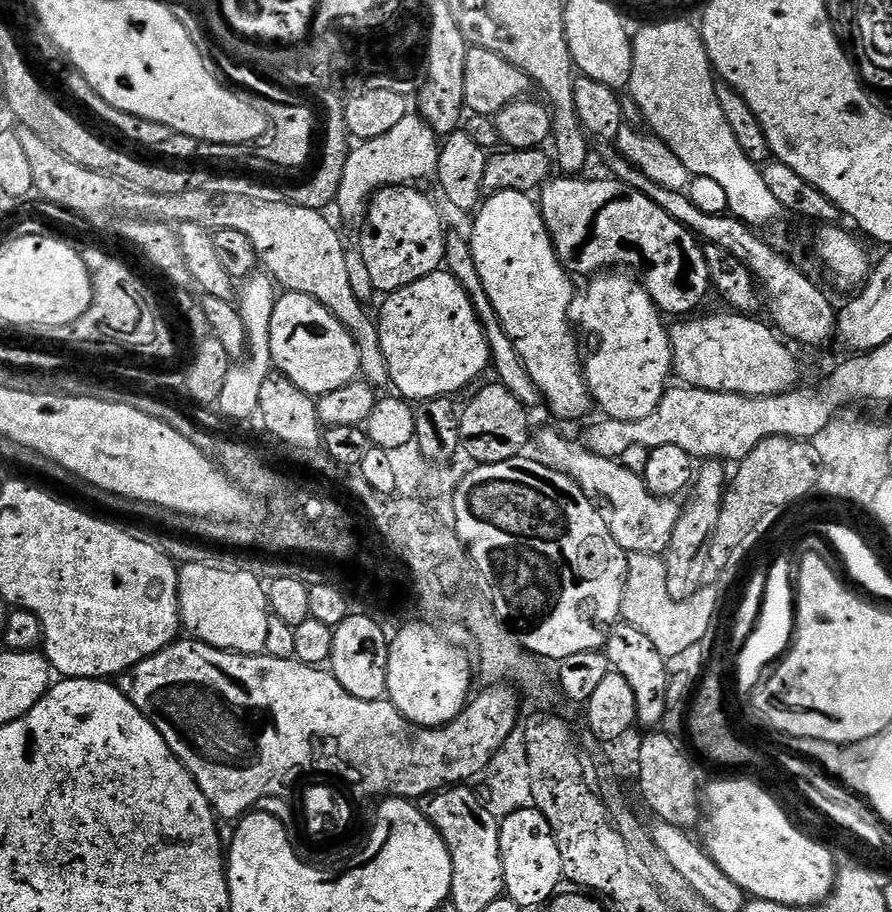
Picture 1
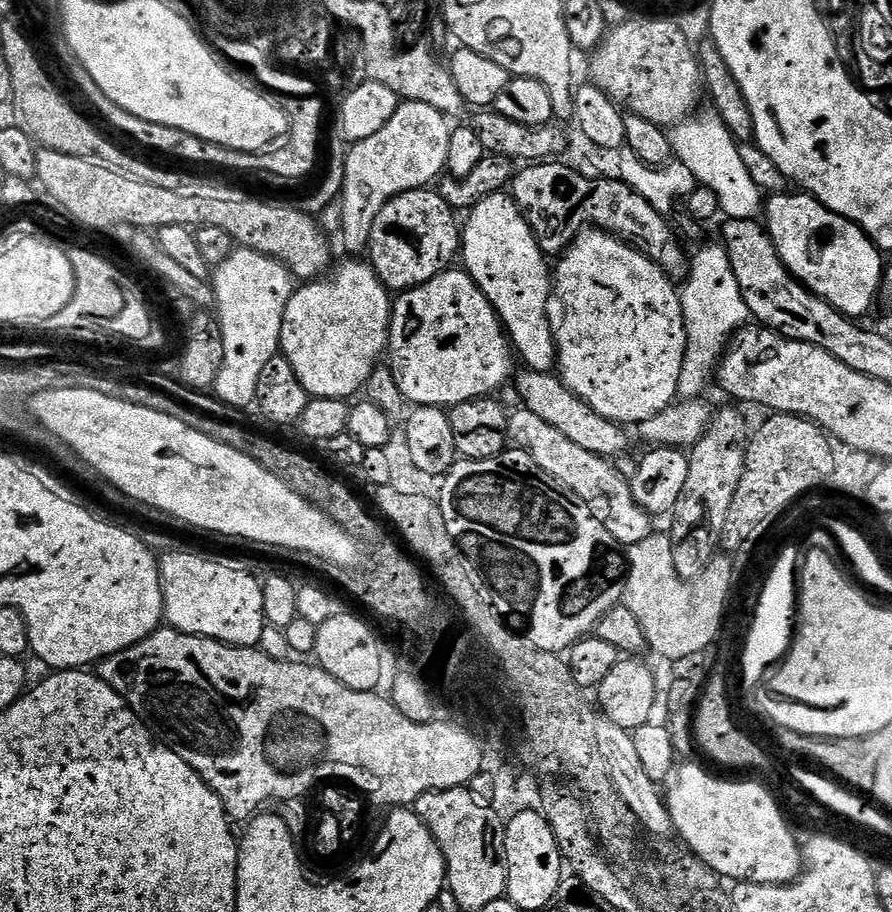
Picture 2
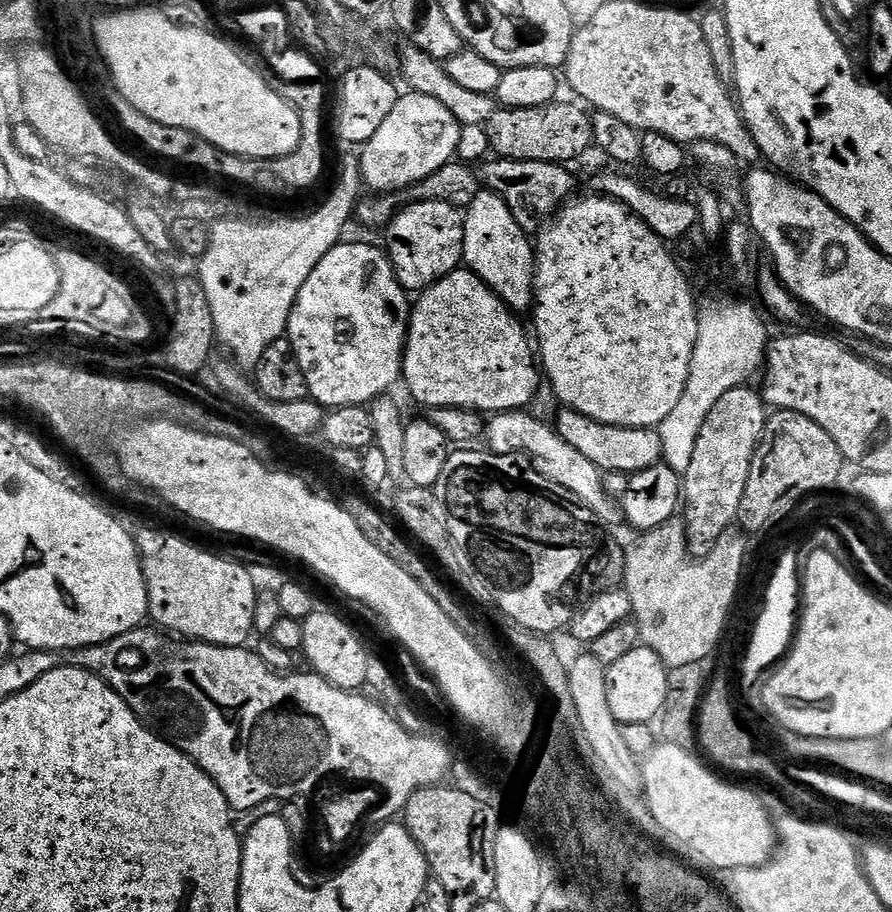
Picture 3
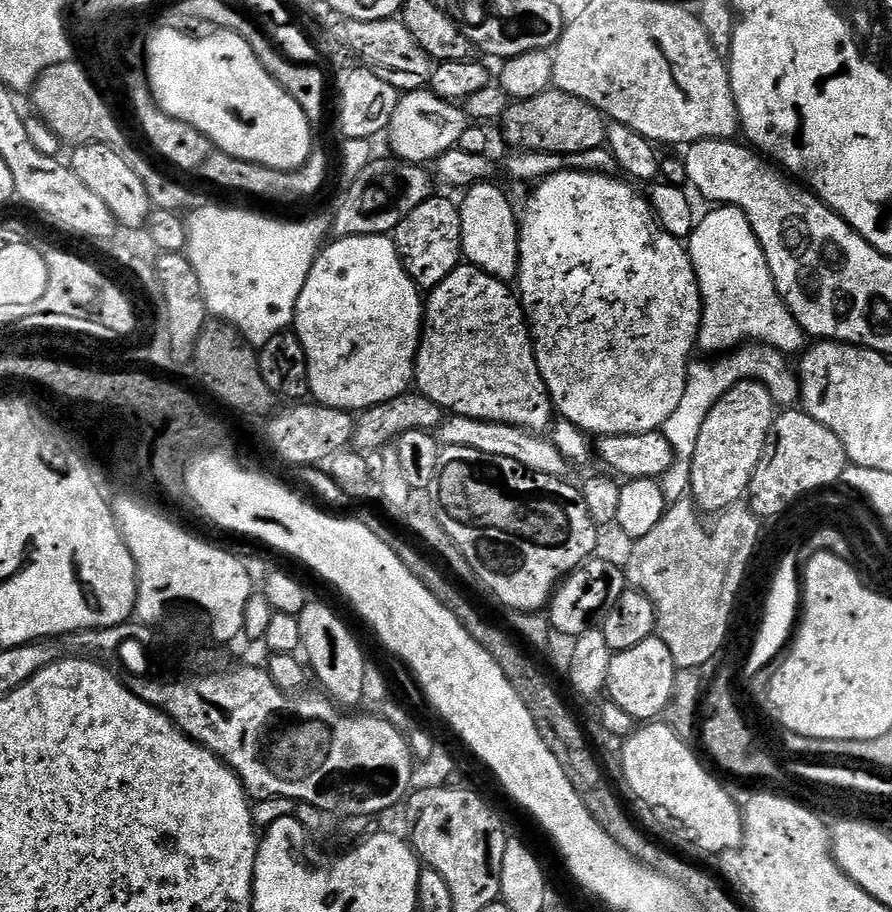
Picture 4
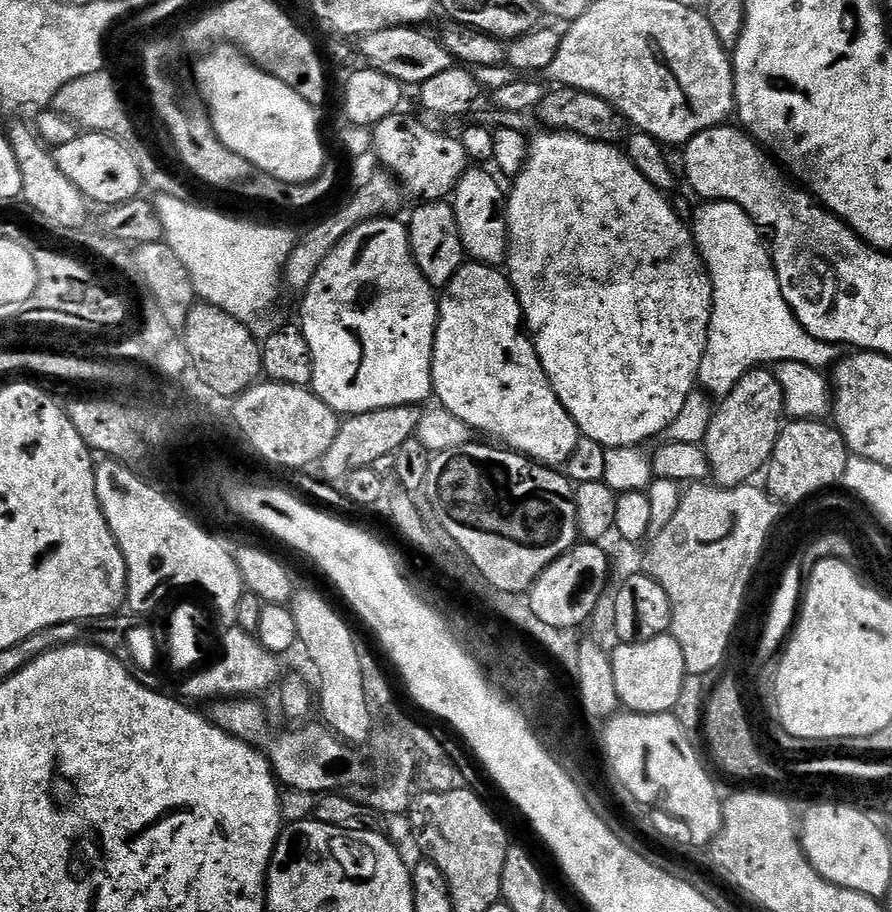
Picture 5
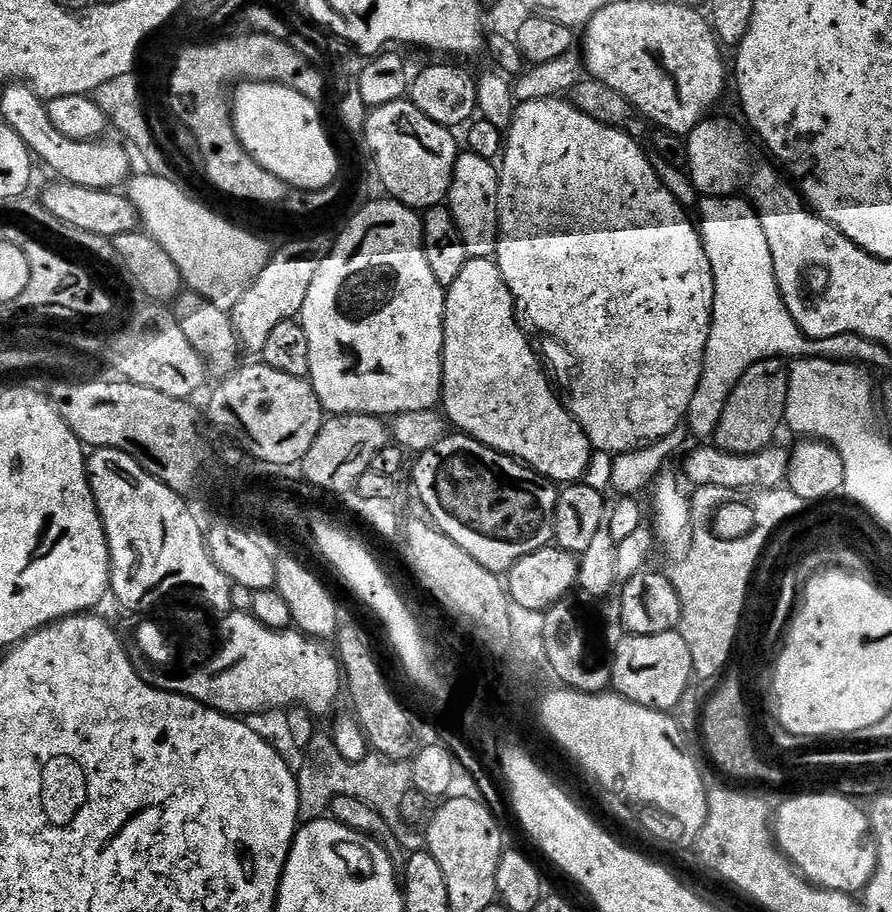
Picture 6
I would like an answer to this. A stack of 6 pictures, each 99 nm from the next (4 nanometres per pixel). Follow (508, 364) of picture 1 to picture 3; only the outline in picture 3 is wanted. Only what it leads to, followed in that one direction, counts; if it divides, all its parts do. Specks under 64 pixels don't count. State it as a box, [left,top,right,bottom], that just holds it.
[554,407,664,474]

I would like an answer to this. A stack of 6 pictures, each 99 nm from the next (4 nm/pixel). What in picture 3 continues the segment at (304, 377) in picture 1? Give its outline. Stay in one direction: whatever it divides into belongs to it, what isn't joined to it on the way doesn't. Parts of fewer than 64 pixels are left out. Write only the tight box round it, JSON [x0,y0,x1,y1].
[286,242,410,410]

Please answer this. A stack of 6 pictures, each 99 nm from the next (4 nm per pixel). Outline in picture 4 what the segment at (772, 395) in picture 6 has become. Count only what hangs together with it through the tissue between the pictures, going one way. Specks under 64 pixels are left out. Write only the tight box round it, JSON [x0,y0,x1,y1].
[690,380,778,514]

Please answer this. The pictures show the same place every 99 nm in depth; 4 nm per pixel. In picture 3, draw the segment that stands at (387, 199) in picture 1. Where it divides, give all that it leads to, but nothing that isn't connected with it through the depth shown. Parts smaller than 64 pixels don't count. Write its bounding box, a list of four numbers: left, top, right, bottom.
[383,200,464,294]

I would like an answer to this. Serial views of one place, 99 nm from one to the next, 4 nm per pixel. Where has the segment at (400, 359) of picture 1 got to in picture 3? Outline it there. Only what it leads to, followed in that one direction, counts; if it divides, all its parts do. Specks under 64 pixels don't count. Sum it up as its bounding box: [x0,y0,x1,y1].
[402,266,542,414]

